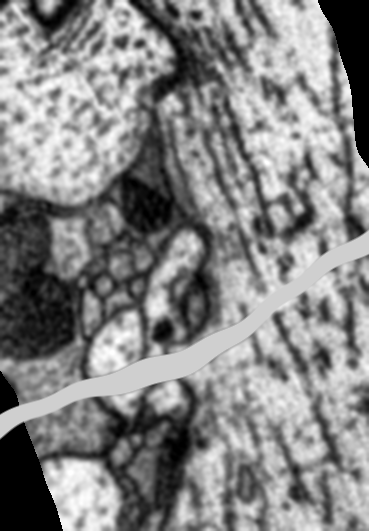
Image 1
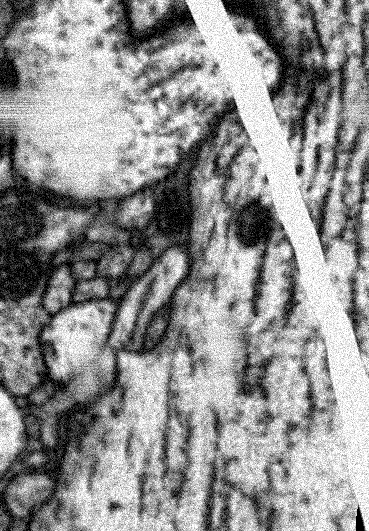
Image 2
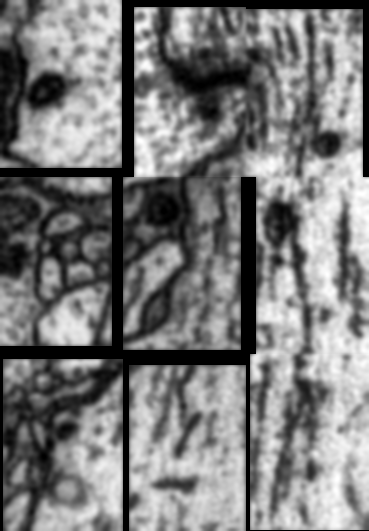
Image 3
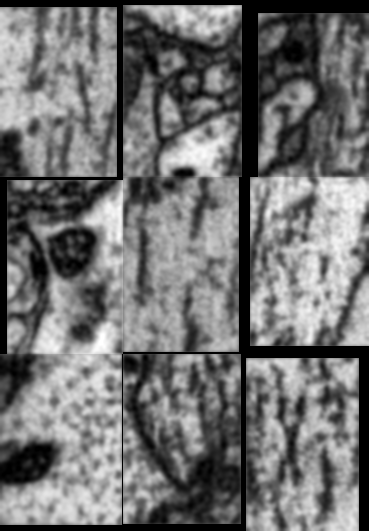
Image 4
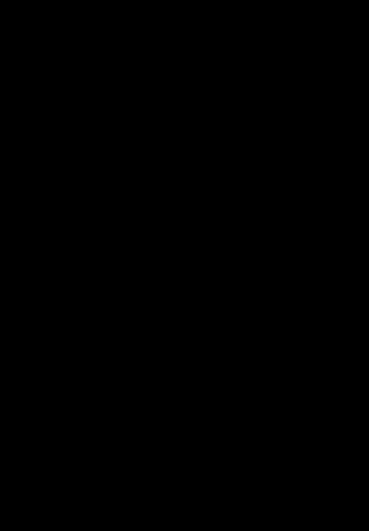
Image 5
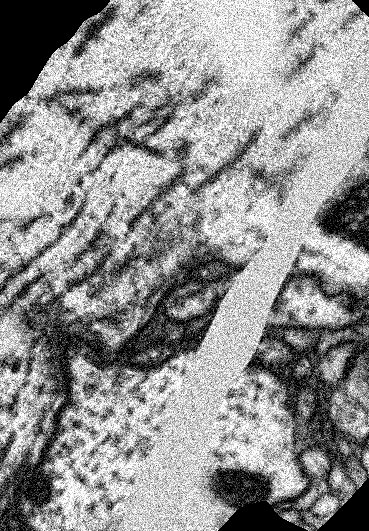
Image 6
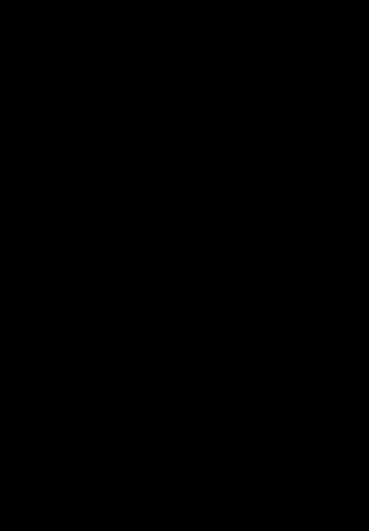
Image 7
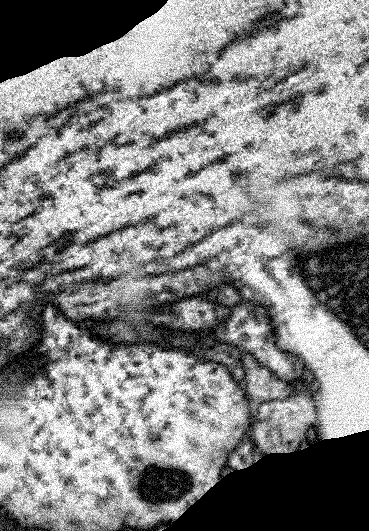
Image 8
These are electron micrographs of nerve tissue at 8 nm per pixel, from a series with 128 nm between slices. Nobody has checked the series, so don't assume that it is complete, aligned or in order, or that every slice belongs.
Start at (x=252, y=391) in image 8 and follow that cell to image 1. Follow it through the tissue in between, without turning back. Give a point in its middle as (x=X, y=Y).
(x=118, y=299)

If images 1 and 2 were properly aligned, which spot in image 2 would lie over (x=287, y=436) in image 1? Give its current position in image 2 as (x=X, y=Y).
(x=195, y=458)

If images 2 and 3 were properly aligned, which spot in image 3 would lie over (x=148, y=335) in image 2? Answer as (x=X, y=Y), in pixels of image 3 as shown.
(x=154, y=321)

